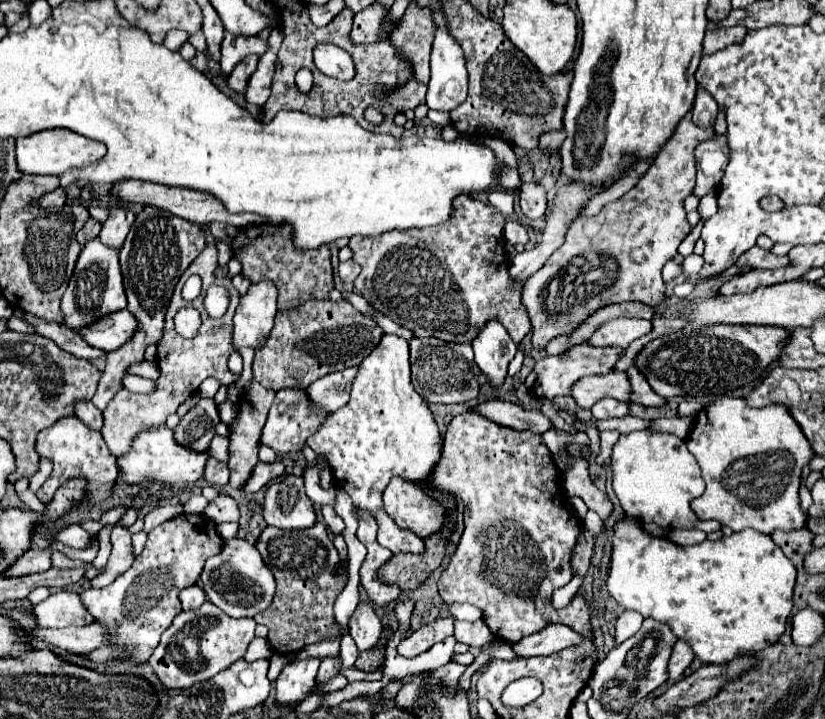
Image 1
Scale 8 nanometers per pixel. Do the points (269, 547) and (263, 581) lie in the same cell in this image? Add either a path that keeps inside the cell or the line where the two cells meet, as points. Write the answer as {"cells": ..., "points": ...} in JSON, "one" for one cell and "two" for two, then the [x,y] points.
{"cells":"two","points":[[254,618],[258,613],[265,611],[270,606],[276,592],[274,576],[263,562],[262,556],[258,549],[256,549],[255,544]]}

